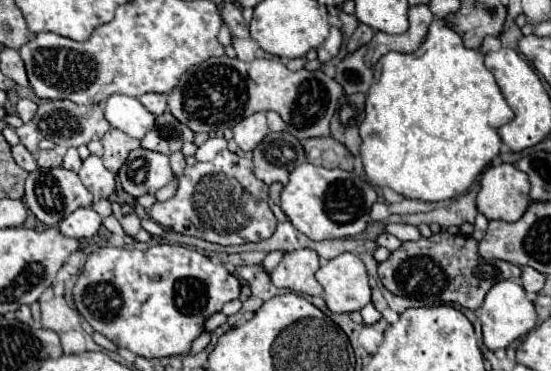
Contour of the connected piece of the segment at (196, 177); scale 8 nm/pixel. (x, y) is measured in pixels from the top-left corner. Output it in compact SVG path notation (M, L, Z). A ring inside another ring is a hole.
M228 149L220 151L214 161L186 167L176 195L164 203L154 203L150 217L176 233L194 235L218 245L242 245L268 239L276 225L274 213L268 207L268 185L254 177L248 157Z

